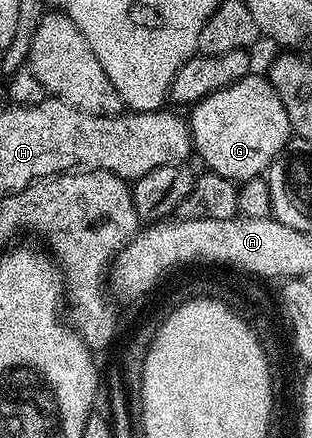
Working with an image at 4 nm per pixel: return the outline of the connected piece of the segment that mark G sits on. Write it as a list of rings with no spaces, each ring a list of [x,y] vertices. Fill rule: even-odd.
[[[250,75],[239,79],[231,87],[223,91],[215,91],[198,101],[187,113],[189,134],[193,140],[191,149],[194,154],[201,156],[204,168],[210,173],[223,175],[227,180],[240,183],[260,177],[268,170],[281,152],[285,150],[285,144],[291,139],[289,116],[275,91],[275,87],[264,76]]]

